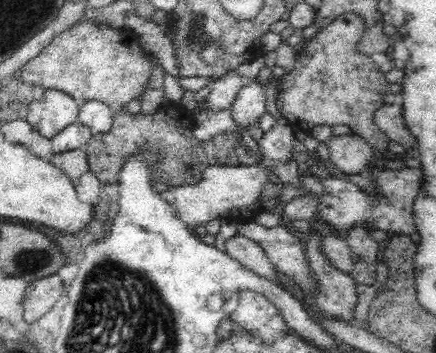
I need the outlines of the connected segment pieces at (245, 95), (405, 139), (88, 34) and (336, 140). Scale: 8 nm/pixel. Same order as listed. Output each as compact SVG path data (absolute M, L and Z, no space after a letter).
M258 79L246 80L231 106L231 114L235 123L248 127L259 122L265 115L266 86Z
M384 105L374 114L374 123L384 135L392 142L398 142L402 146L410 148L415 146L416 138L408 131L404 124L402 105Z
M80 20L52 39L44 51L20 71L19 79L48 91L58 89L72 97L78 106L86 100L99 100L108 106L125 106L146 91L152 62L137 39L127 40L126 32L112 28L105 20Z
M352 133L346 136L333 136L326 144L329 160L340 172L362 173L372 162L373 148L364 139Z

